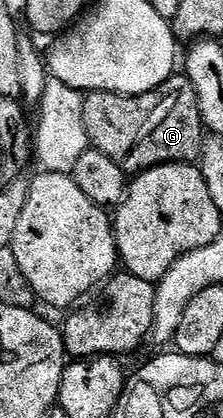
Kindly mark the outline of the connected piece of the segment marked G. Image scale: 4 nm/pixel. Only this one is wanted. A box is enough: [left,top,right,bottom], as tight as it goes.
[83,75,205,174]

